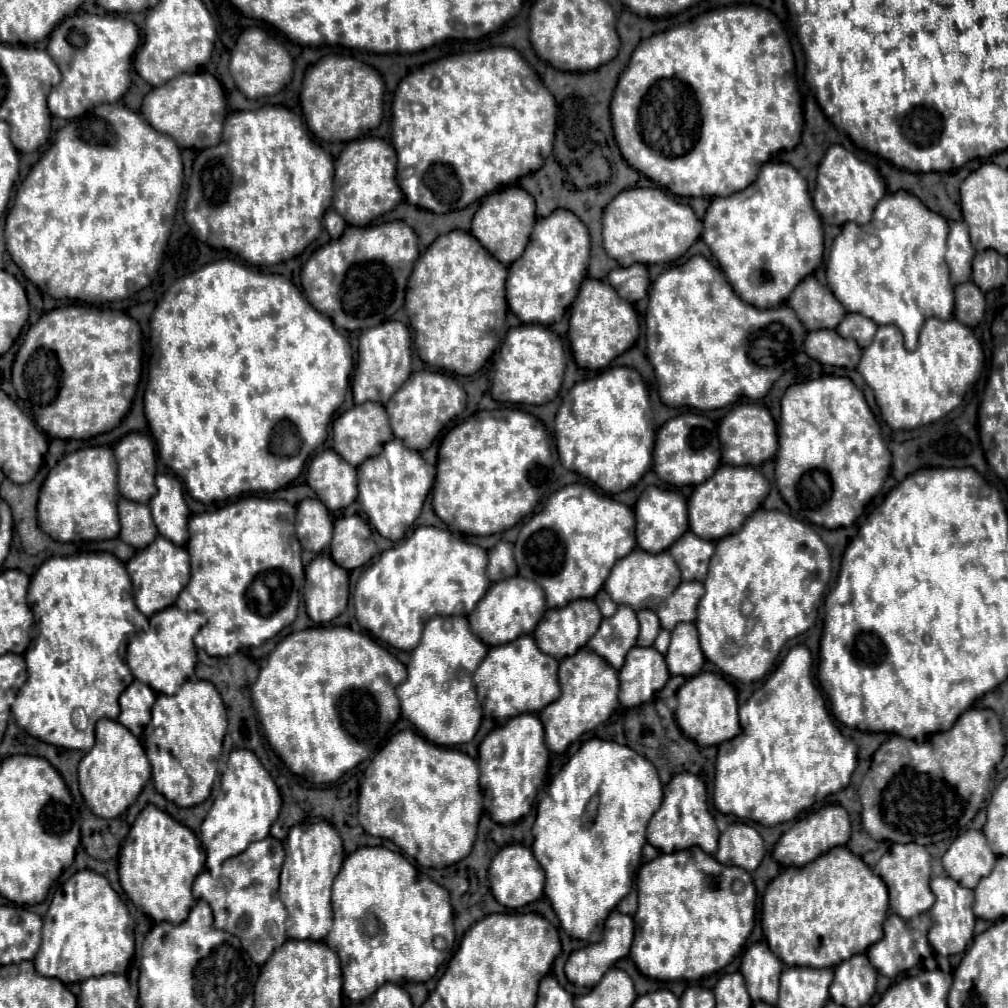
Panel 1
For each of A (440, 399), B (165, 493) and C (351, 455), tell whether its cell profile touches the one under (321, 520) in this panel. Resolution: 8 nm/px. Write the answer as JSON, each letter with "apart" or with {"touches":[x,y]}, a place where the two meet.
{"A":"apart","B":"apart","C":"apart"}

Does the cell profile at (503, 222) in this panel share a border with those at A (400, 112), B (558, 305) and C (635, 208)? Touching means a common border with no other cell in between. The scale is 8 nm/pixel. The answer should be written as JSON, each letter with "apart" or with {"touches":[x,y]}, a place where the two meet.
{"A":{"touches":[496,190]},"B":{"touches":[526,245]},"C":"apart"}

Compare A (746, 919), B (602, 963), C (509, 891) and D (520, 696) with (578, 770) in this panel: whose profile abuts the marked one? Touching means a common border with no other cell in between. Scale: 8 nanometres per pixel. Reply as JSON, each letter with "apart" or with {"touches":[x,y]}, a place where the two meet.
{"A":{"touches":[635,873]},"B":{"touches":[604,928]},"C":{"touches":[542,869]},"D":"apart"}

